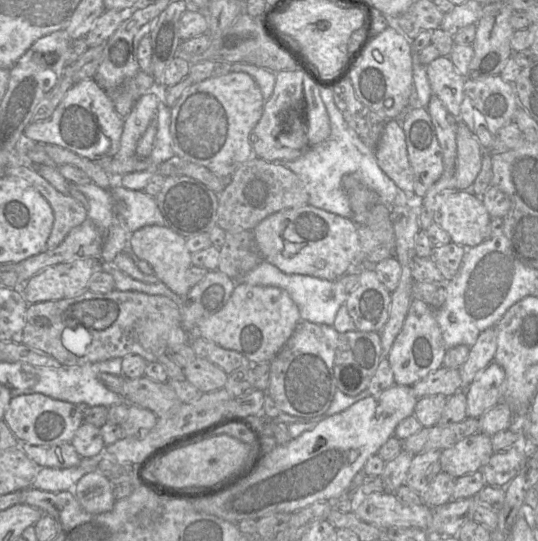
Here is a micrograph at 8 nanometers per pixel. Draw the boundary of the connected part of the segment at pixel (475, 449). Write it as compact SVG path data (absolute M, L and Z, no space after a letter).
M478 432L441 451L442 472L460 478L478 471L494 454L491 436Z

